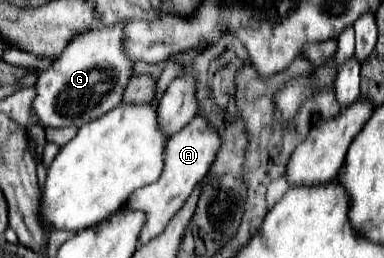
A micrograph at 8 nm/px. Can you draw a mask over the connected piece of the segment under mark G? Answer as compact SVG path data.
M115 23L111 27L101 25L93 31L77 35L61 57L39 75L33 109L43 127L81 127L123 101L123 91L131 81L135 67L135 61L125 51L123 27L123 23Z

